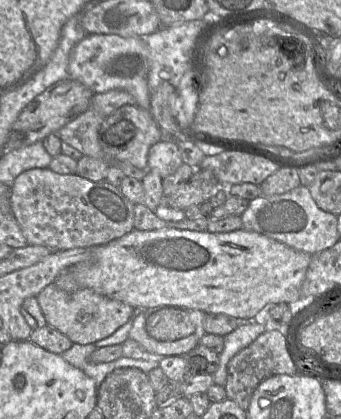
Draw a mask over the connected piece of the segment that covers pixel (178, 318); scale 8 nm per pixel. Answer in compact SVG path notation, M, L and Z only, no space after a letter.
M165 307L151 313L146 320L146 333L159 341L177 341L195 333L188 309Z

